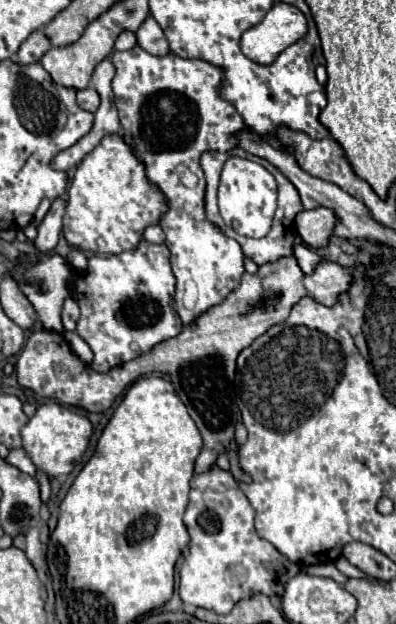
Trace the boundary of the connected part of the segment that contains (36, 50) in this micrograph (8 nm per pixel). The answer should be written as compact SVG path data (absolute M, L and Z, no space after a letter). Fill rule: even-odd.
M36 30L20 46L20 50L18 50L16 56L18 56L20 64L32 64L32 62L38 62L50 48L52 46L50 46L50 40L46 38L46 34L42 30Z

